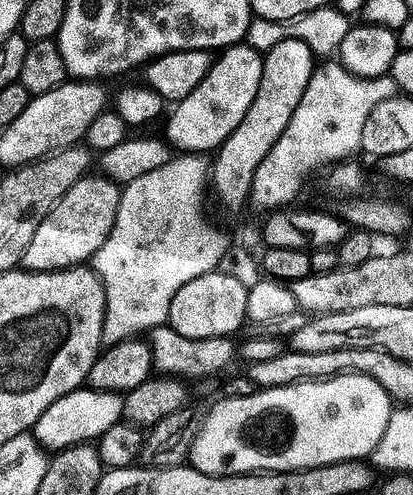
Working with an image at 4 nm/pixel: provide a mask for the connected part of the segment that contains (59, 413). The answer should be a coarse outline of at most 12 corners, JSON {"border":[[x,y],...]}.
{"border":[[72,391],[30,434],[49,453],[95,444],[125,396]]}

